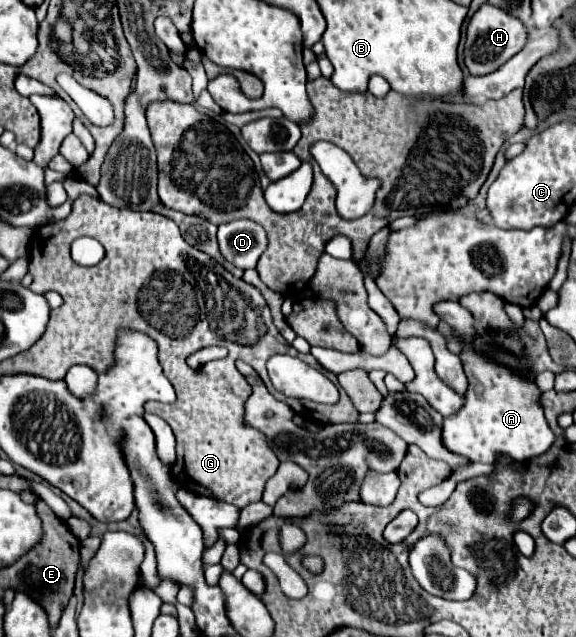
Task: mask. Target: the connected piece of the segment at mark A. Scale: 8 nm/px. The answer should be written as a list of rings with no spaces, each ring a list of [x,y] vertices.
[[[464,347],[460,359],[468,377],[468,391],[464,395],[464,405],[444,419],[442,445],[450,453],[480,463],[494,463],[496,455],[510,455],[516,461],[526,461],[546,453],[554,443],[554,433],[538,403],[538,387],[520,373],[486,359],[470,347]]]

